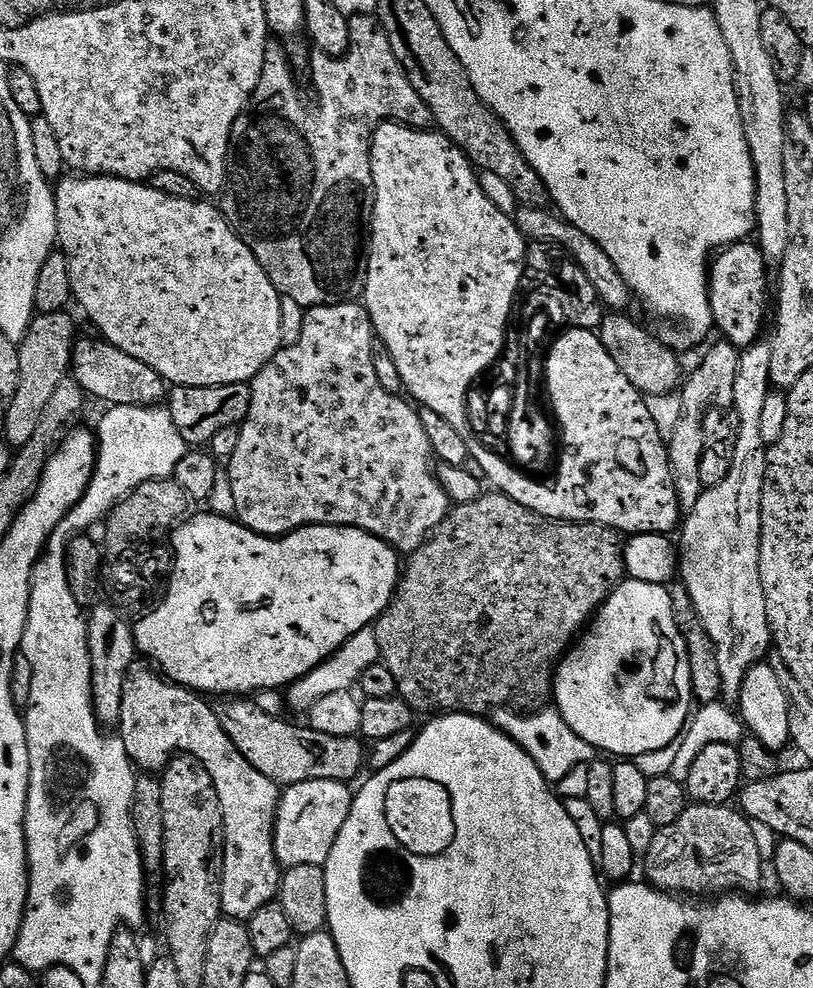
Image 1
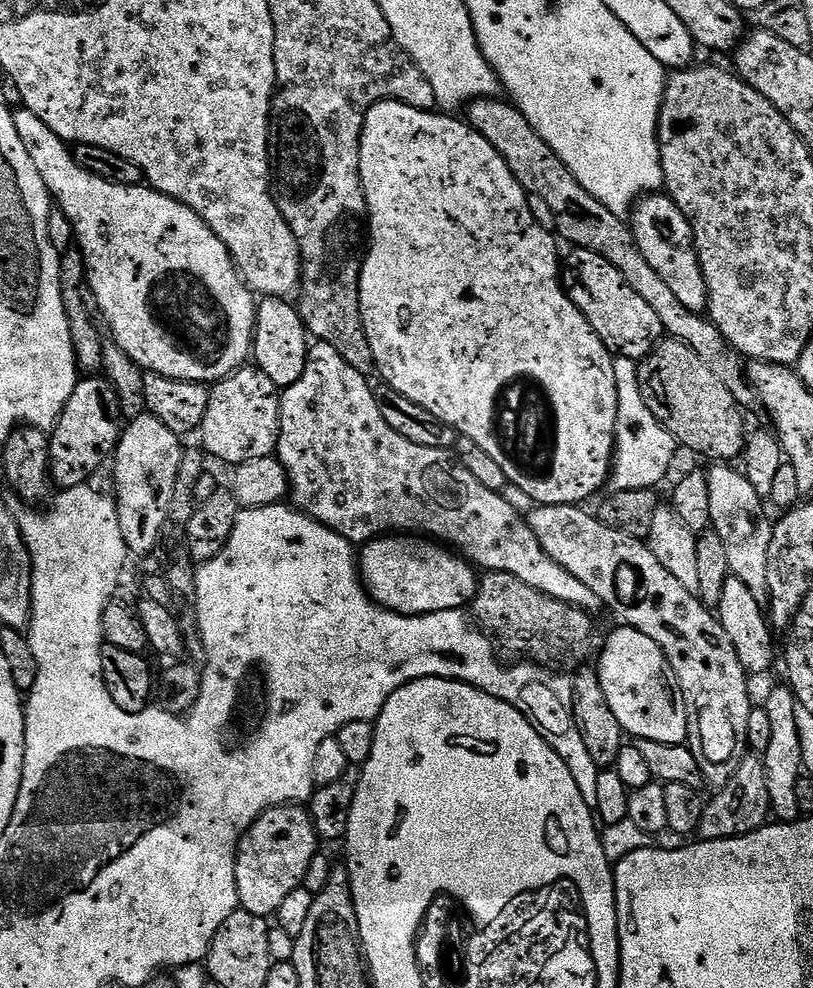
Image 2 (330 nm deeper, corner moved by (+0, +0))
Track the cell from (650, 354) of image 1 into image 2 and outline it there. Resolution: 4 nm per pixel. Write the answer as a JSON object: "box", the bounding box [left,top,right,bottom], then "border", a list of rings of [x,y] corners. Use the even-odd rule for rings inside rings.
{"box":[638,338,746,462],"border":[[[671,338],[661,339],[655,350],[646,359],[639,361],[638,386],[646,406],[650,406],[650,414],[658,418],[660,425],[674,437],[677,445],[684,447],[685,444],[690,451],[712,460],[708,462],[732,462],[735,456],[737,459],[743,453],[746,439],[745,413],[736,403],[734,394],[730,394],[730,390],[718,382],[717,376],[703,364],[698,354],[694,354],[694,350],[690,350],[690,346]]]}

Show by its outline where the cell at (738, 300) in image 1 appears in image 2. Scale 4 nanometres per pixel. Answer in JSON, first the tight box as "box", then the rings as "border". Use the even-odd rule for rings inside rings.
{"box":[630,194,708,313],"border":[[[667,194],[640,197],[630,213],[630,227],[638,250],[642,250],[642,258],[646,258],[649,266],[658,273],[658,278],[666,282],[669,290],[678,297],[678,302],[682,302],[686,310],[703,313],[708,307],[708,291],[696,253],[696,239],[686,214],[678,210],[676,201]]]}

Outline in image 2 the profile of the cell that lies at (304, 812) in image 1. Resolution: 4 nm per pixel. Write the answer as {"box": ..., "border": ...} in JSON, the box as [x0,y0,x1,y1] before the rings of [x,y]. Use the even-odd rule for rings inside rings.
{"box":[236,803,318,918],"border":[[[295,803],[281,804],[278,808],[263,812],[252,823],[236,850],[236,885],[240,908],[245,912],[265,918],[275,917],[278,906],[282,906],[286,894],[290,894],[295,888],[303,885],[306,870],[310,870],[310,862],[318,855],[316,844],[318,845],[316,827],[312,825],[312,817],[307,807],[297,806]]]}

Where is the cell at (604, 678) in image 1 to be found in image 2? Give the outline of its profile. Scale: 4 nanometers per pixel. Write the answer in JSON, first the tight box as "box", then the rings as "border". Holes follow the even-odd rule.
{"box":[598,626,687,745],"border":[[[616,626],[604,644],[598,671],[606,702],[610,702],[614,718],[629,737],[670,745],[687,741],[686,706],[666,654],[654,638],[627,626]]]}

